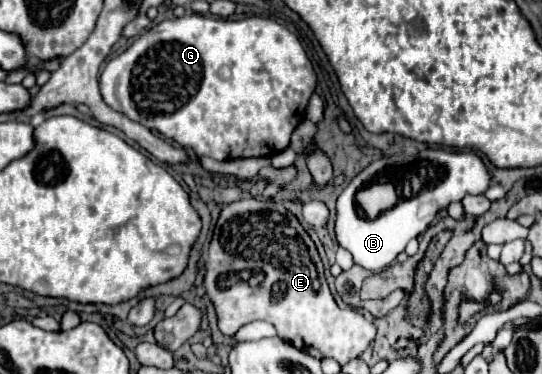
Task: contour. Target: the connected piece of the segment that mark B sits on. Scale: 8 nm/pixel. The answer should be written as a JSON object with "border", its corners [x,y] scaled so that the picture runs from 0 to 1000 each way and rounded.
{"border":[[[834,404],[834,409],[819,409],[808,425],[808,441],[815,441],[819,473],[812,479],[812,489],[793,489],[786,505],[779,505],[771,521],[764,521],[760,532],[742,532],[734,537],[731,553],[701,570],[701,580],[694,580],[694,591],[679,591],[672,580],[664,580],[661,570],[661,548],[653,537],[653,521],[664,500],[672,500],[672,489],[679,489],[679,463],[675,452],[664,457],[642,495],[638,505],[627,516],[624,537],[620,537],[620,602],[616,602],[616,623],[620,623],[620,644],[627,660],[635,660],[657,709],[679,719],[679,725],[708,725],[712,714],[723,709],[723,698],[731,693],[731,682],[738,671],[745,671],[749,650],[764,634],[771,634],[775,623],[782,623],[797,591],[804,586],[804,575],[823,559],[834,537],[852,537],[860,521],[886,521],[897,516],[900,500],[911,489],[904,452],[897,447],[897,436],[889,430],[889,420],[875,404]]]}

